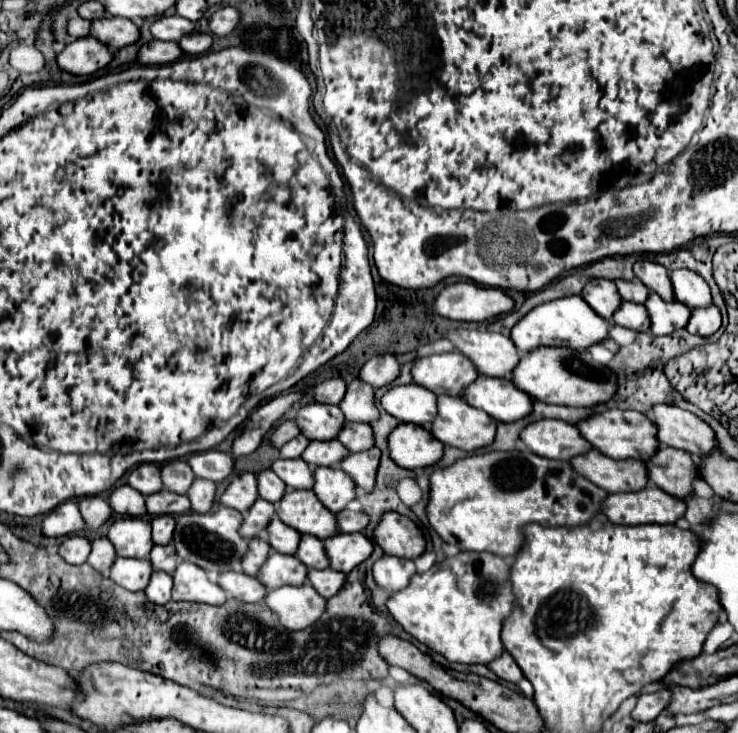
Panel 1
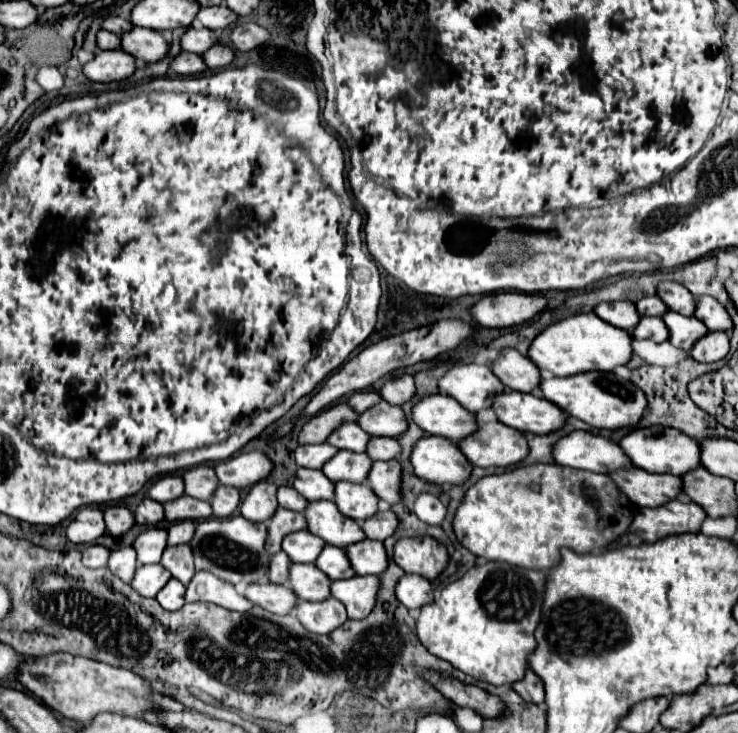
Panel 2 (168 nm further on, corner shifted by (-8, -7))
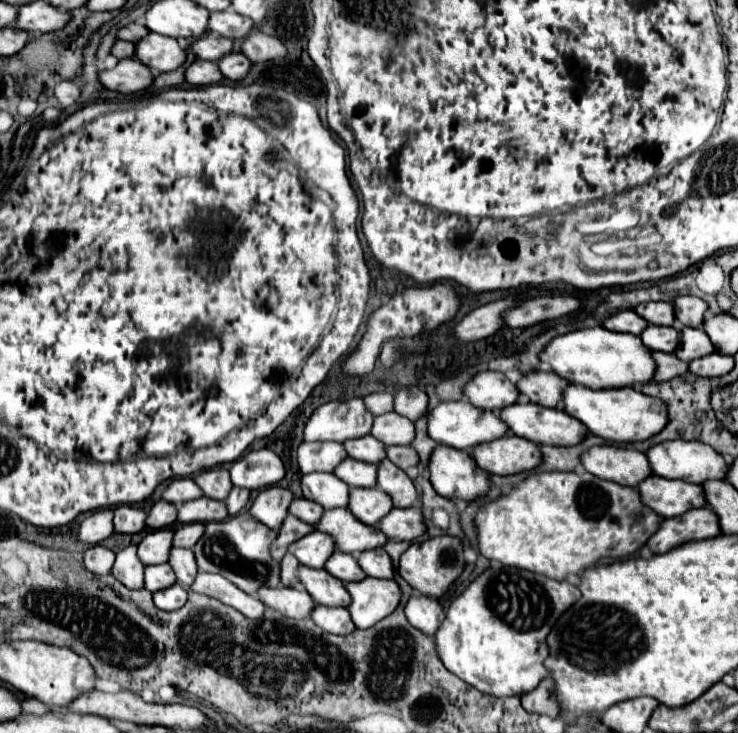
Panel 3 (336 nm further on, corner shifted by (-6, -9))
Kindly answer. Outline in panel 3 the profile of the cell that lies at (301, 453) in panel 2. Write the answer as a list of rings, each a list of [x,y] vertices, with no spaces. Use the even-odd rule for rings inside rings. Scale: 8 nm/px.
[[[316,441],[316,443],[302,443],[298,447],[298,465],[302,473],[314,473],[314,471],[334,471],[334,467],[346,457],[346,449],[342,443],[330,443],[330,441]]]

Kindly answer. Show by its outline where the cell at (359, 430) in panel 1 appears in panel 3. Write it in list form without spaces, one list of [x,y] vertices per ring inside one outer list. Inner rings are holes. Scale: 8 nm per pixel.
[[[386,447],[386,457],[398,465],[400,469],[406,469],[406,467],[412,467],[418,463],[418,455],[412,447]]]

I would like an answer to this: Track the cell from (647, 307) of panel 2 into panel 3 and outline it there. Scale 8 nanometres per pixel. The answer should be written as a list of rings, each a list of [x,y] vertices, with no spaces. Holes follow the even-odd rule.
[[[648,301],[648,303],[640,303],[634,309],[638,315],[642,315],[648,323],[652,325],[674,325],[674,307],[672,303],[666,301]]]

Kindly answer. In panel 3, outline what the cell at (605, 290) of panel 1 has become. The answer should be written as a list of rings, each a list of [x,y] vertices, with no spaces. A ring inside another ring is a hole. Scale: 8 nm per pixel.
[[[626,309],[626,311],[618,311],[618,313],[610,315],[610,317],[606,317],[602,325],[608,331],[622,331],[622,333],[640,335],[642,329],[648,325],[648,321],[644,321],[642,317],[638,317],[632,309]]]

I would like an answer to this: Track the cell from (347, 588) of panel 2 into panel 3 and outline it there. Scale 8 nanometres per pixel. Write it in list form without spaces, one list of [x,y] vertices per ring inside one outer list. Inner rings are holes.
[[[372,579],[344,583],[352,601],[348,611],[358,629],[376,625],[382,617],[390,615],[400,599],[400,589],[394,579]]]

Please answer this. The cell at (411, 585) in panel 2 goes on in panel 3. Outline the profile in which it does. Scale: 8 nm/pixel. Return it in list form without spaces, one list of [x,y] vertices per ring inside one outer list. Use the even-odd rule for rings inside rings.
[[[414,593],[406,607],[404,607],[406,619],[420,631],[424,631],[428,637],[432,637],[432,633],[436,633],[434,629],[438,629],[440,621],[444,619],[444,611],[438,603],[438,599],[422,595],[422,593]]]

